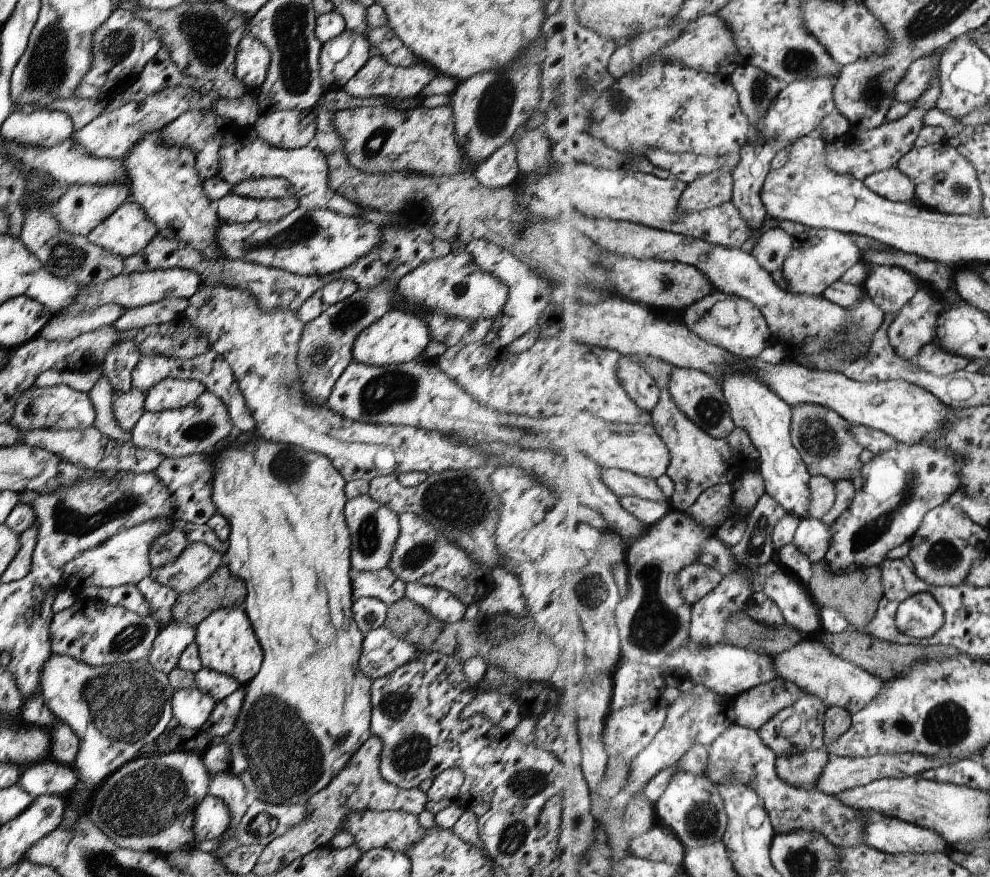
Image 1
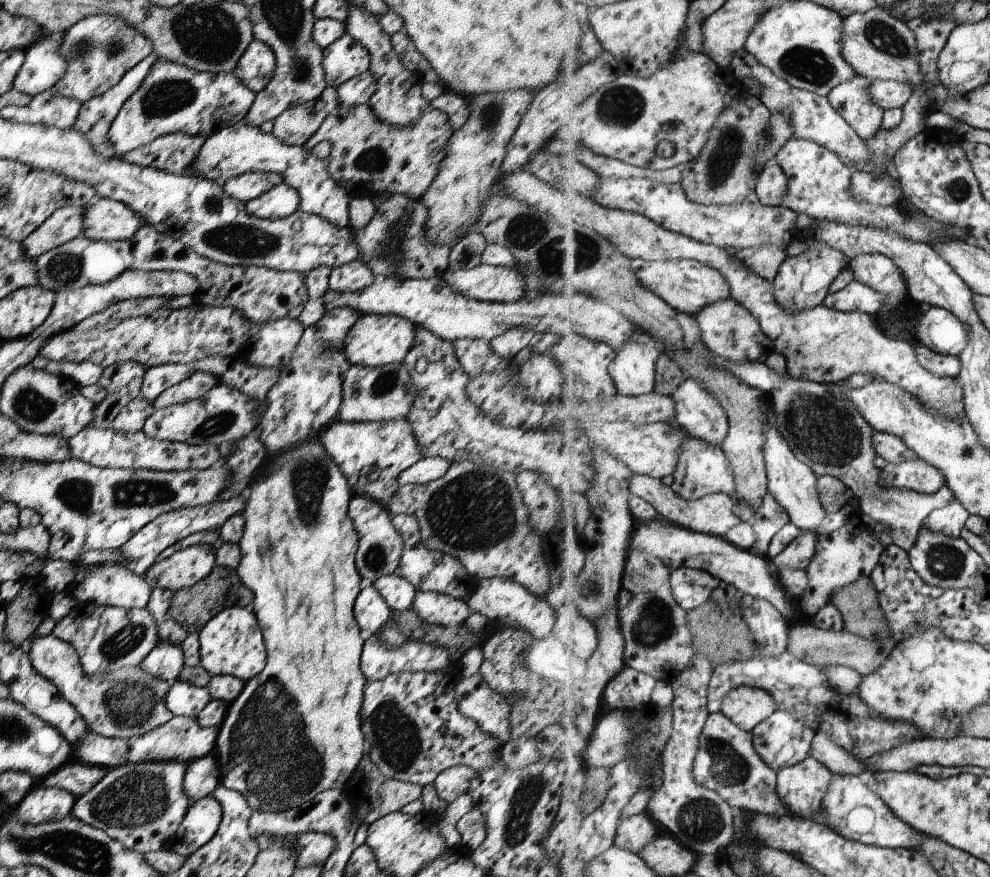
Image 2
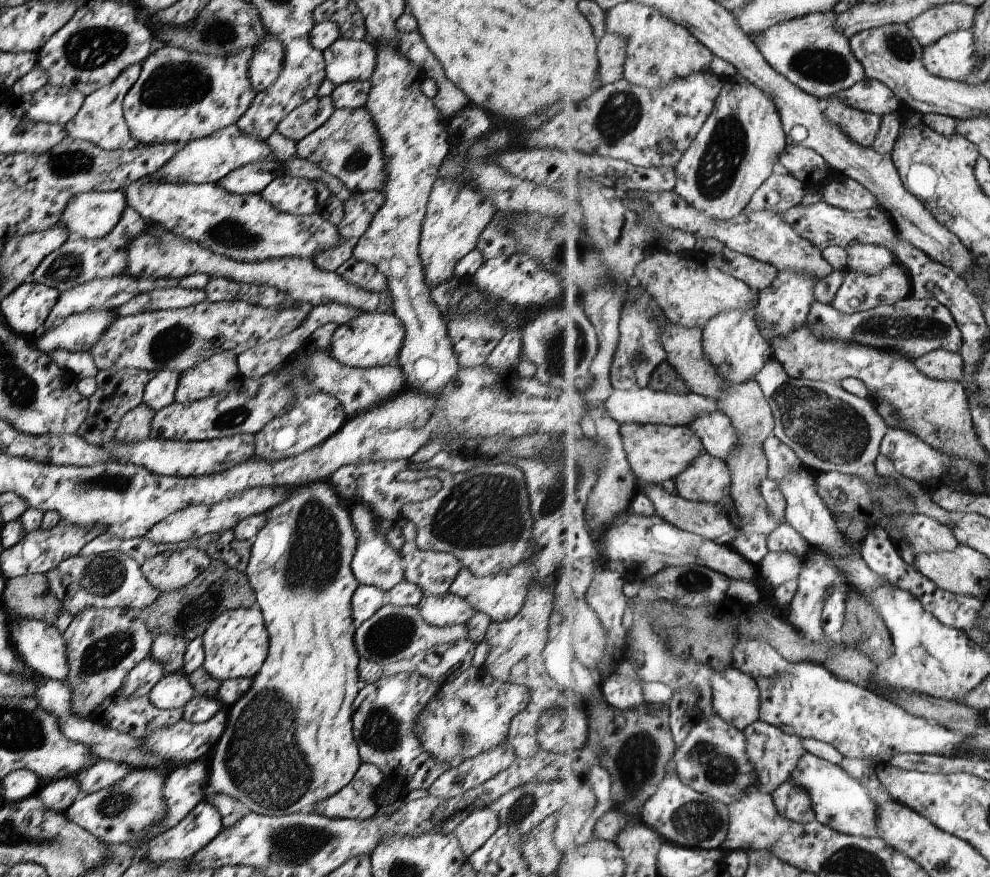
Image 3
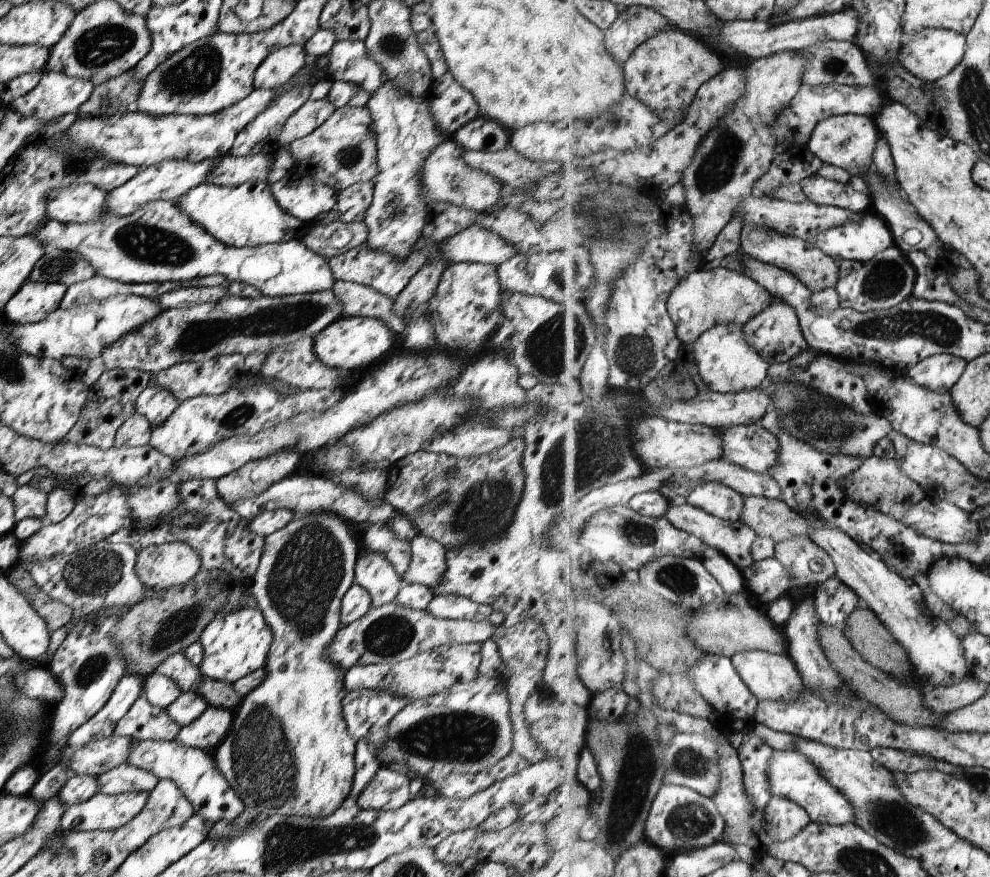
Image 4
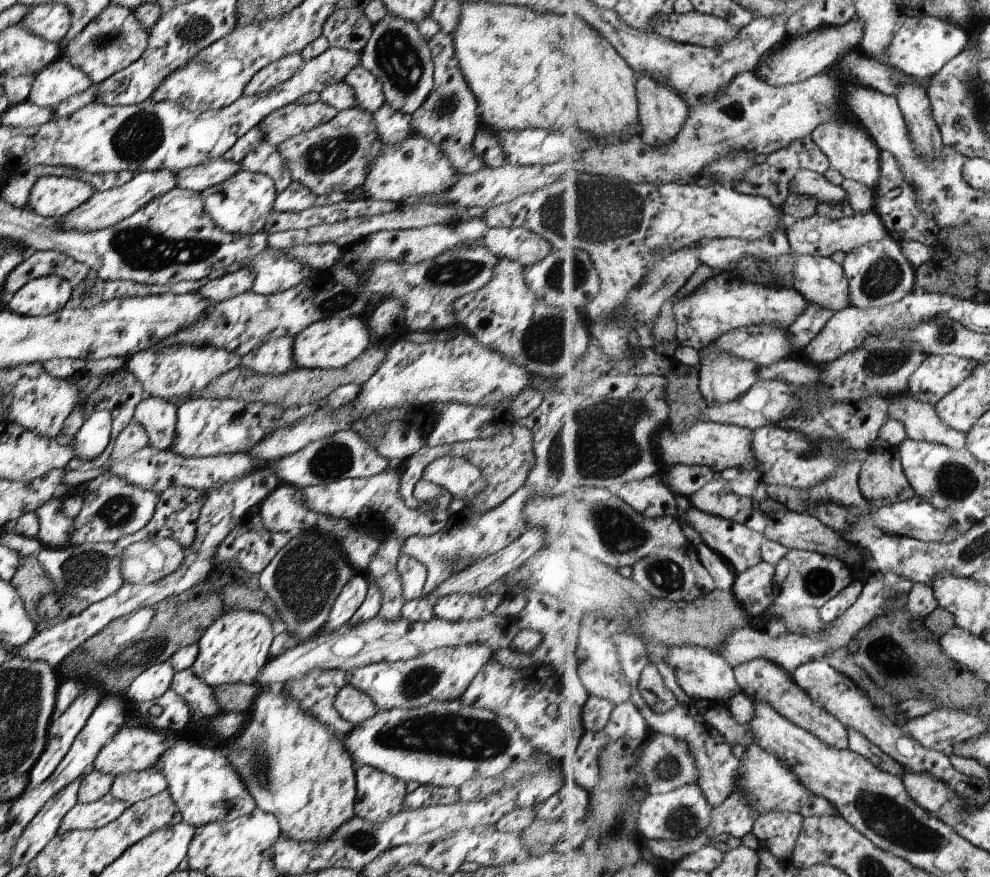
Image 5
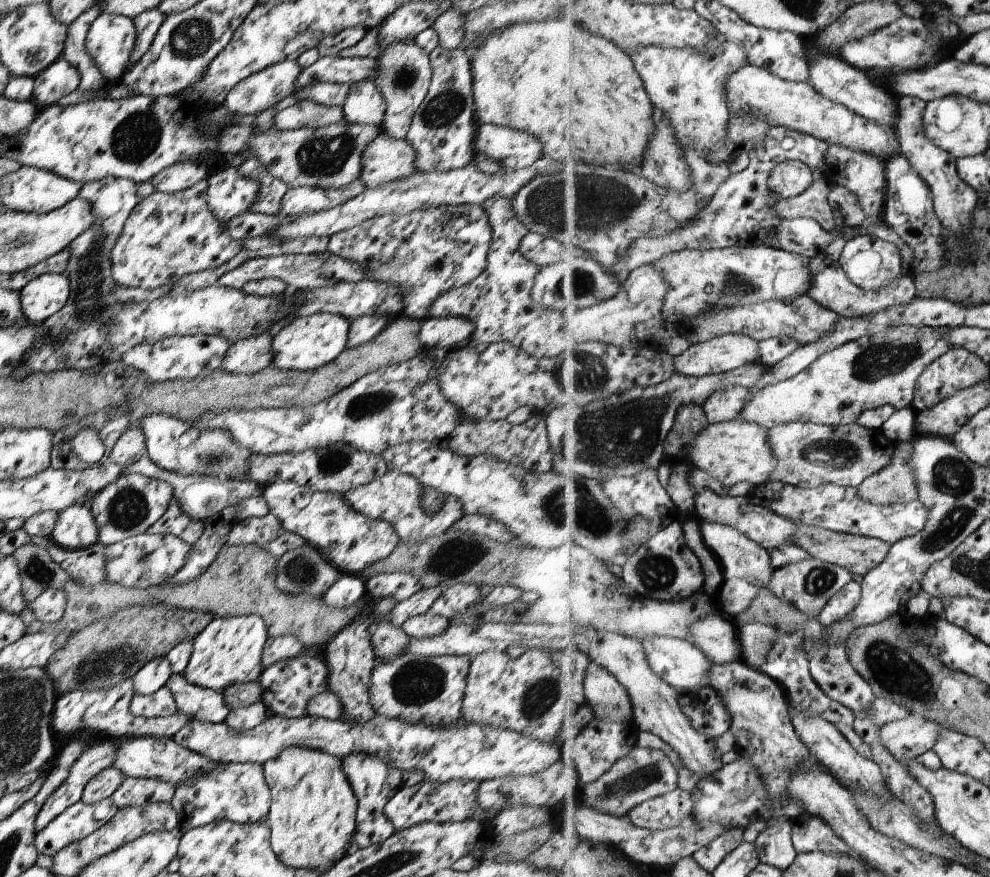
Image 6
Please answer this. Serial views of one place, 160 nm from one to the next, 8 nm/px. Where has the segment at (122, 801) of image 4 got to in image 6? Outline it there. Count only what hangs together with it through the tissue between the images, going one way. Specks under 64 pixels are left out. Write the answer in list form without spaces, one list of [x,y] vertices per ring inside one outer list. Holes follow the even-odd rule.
[[[110,797],[92,805],[80,800],[74,802],[34,834],[34,847],[38,854],[52,857],[65,845],[77,842],[103,826],[117,809]]]

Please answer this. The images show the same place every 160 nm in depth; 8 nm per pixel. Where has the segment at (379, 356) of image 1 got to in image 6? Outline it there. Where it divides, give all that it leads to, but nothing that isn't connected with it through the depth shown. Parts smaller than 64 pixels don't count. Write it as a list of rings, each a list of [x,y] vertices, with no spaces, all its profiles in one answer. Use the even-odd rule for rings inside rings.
[[[313,313],[291,320],[271,334],[271,366],[284,371],[310,371],[327,364],[346,348],[349,325],[344,316],[331,313]]]

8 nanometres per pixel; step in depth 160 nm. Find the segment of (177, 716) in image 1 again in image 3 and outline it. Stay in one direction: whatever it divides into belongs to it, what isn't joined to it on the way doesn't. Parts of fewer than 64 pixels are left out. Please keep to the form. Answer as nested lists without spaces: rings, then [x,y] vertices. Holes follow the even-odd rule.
[[[182,672],[163,676],[146,695],[149,701],[159,709],[183,710],[183,706],[194,697],[193,690]]]

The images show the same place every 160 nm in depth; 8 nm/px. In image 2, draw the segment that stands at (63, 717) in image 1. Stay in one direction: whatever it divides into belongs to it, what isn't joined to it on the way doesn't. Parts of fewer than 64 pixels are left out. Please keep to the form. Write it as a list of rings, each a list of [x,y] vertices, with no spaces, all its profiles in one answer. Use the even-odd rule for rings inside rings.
[[[51,634],[31,639],[28,660],[35,673],[49,680],[60,696],[76,709],[91,733],[129,740],[145,735],[145,732],[172,718],[171,712],[165,707],[169,683],[149,676],[139,666],[121,668],[103,677],[86,676],[80,668],[74,649]]]

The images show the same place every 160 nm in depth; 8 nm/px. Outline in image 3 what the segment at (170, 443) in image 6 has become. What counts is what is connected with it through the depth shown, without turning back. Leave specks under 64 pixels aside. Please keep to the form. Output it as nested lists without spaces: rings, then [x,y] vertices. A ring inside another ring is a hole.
[[[159,370],[154,372],[149,382],[145,384],[141,403],[154,412],[173,403],[179,372],[175,370]]]

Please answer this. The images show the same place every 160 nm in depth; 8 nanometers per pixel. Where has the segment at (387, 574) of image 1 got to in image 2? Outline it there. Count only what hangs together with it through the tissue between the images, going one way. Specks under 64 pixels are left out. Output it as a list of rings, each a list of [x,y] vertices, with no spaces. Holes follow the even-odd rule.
[[[395,573],[379,576],[377,580],[373,580],[370,584],[389,606],[390,612],[402,612],[411,607],[416,591],[407,580],[396,576]]]

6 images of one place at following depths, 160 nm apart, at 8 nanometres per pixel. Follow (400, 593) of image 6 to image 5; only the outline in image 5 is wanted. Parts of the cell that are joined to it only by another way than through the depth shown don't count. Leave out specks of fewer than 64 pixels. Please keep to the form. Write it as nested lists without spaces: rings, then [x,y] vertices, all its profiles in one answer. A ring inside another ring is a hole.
[[[401,554],[396,563],[396,570],[401,578],[401,594],[403,600],[414,600],[422,596],[421,590],[426,580],[426,569],[421,562],[417,562],[407,556]]]

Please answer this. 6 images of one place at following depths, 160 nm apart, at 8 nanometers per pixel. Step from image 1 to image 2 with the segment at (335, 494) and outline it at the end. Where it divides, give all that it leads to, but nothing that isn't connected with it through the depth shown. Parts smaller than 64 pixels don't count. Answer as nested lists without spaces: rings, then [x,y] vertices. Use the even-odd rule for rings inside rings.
[[[307,440],[307,442],[295,444],[283,452],[267,458],[255,472],[248,487],[247,504],[241,512],[243,532],[237,542],[241,554],[239,554],[239,564],[235,570],[240,582],[253,592],[253,608],[249,609],[253,612],[253,616],[257,616],[255,622],[257,622],[262,640],[265,642],[267,664],[259,674],[244,682],[243,689],[237,698],[228,704],[225,718],[218,727],[213,753],[219,768],[218,776],[221,786],[241,794],[252,812],[275,813],[298,808],[302,803],[312,800],[313,796],[326,789],[342,789],[353,775],[357,762],[364,754],[359,710],[361,710],[363,690],[367,681],[357,666],[364,635],[360,633],[353,617],[353,604],[362,588],[362,581],[354,566],[358,539],[348,516],[348,502],[352,498],[351,490],[349,490],[345,476],[339,472],[339,468],[335,466],[329,454],[317,440]]]

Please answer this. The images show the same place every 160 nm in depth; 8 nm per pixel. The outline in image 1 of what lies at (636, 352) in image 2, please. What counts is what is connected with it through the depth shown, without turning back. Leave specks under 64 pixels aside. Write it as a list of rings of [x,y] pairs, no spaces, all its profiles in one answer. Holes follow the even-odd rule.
[[[623,356],[617,377],[629,398],[643,411],[652,413],[660,400],[661,388],[657,380],[645,370],[640,356]]]

